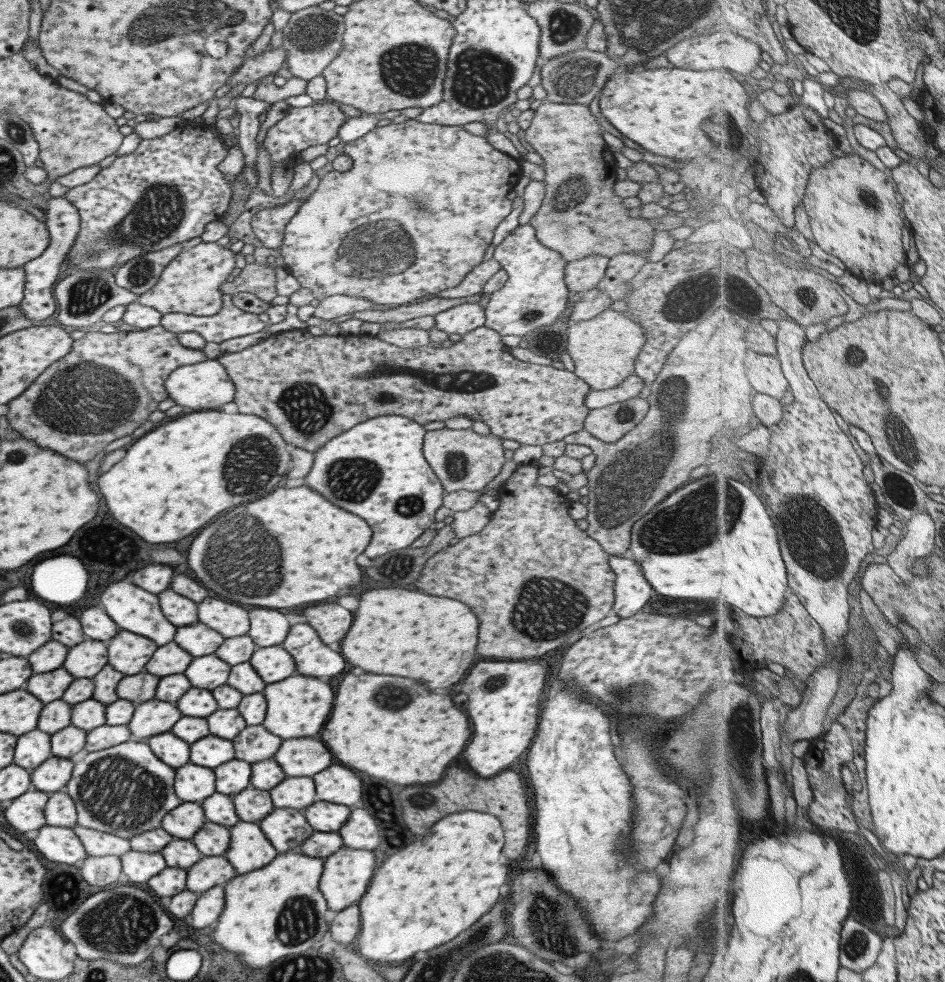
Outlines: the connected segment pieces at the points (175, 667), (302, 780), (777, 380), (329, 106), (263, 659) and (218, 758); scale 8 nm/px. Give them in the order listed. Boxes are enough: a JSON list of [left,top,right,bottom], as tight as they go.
[[145,641,192,678],[269,776,316,810],[748,352,792,399],[262,98,347,170],[249,645,296,684],[189,735,235,769]]

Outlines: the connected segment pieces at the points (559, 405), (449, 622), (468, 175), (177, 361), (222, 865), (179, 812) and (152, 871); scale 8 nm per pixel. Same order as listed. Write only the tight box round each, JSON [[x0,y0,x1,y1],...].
[[217,324,591,452],[342,588,478,690],[279,119,524,305],[7,324,206,462],[186,855,236,894],[161,802,205,839],[121,849,166,886]]

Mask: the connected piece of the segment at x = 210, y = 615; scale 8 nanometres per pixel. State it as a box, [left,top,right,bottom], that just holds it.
[197,598,250,638]

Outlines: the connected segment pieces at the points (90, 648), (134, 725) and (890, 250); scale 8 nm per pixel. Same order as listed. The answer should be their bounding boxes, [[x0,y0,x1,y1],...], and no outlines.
[[63,639,108,678],[127,700,183,741],[804,153,911,283]]

